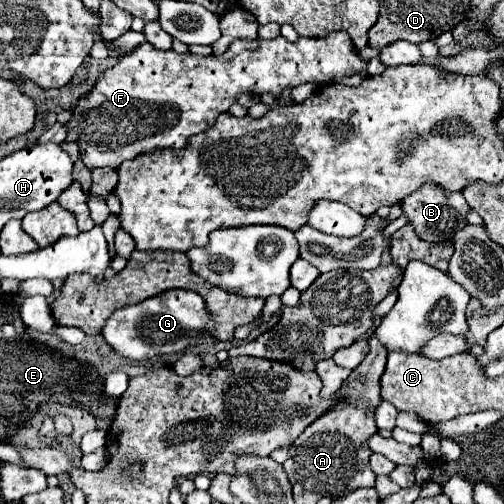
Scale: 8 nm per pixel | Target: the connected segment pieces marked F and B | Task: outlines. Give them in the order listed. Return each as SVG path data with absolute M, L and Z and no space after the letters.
M330 33L330 35L326 35L326 37L312 37L312 39L310 39L310 37L300 37L300 39L294 41L294 43L286 41L284 37L276 37L276 39L260 39L260 37L258 37L258 39L252 39L252 41L234 39L234 41L230 43L230 47L228 47L222 55L194 55L194 53L182 53L182 55L180 55L180 53L176 53L176 51L172 51L172 49L170 49L170 51L160 51L160 49L152 47L150 43L142 43L142 45L136 47L134 51L122 55L122 57L116 61L114 67L108 67L108 69L100 71L98 81L94 83L92 91L90 91L88 95L84 95L84 97L78 99L78 105L72 109L72 119L66 123L66 129L68 129L66 141L68 141L68 143L72 141L72 143L76 143L76 145L80 147L80 159L84 161L84 165L86 165L90 171L94 171L94 169L98 169L98 167L112 167L112 169L118 169L124 161L134 159L134 157L138 157L140 153L156 151L156 149L162 149L162 147L174 147L174 149L186 147L188 139L190 139L192 135L196 135L198 131L202 131L202 127L210 127L210 125L214 123L214 119L216 119L220 113L226 113L226 111L230 109L230 105L236 103L236 97L238 97L240 93L252 93L252 95L274 93L276 97L280 97L282 89L288 87L288 85L292 85L292 87L296 87L296 85L300 85L300 83L344 83L344 85L358 85L358 83L362 83L362 79L364 79L366 75L368 75L368 73L366 73L366 61L360 59L360 57L356 55L356 49L354 49L354 45L350 43L350 37L348 37L346 33Z
M424 183L418 191L414 191L412 195L408 195L402 201L402 211L414 225L418 237L424 241L430 241L430 243L452 239L454 231L458 231L458 227L466 225L468 209L470 207L460 191L446 191L438 183Z

